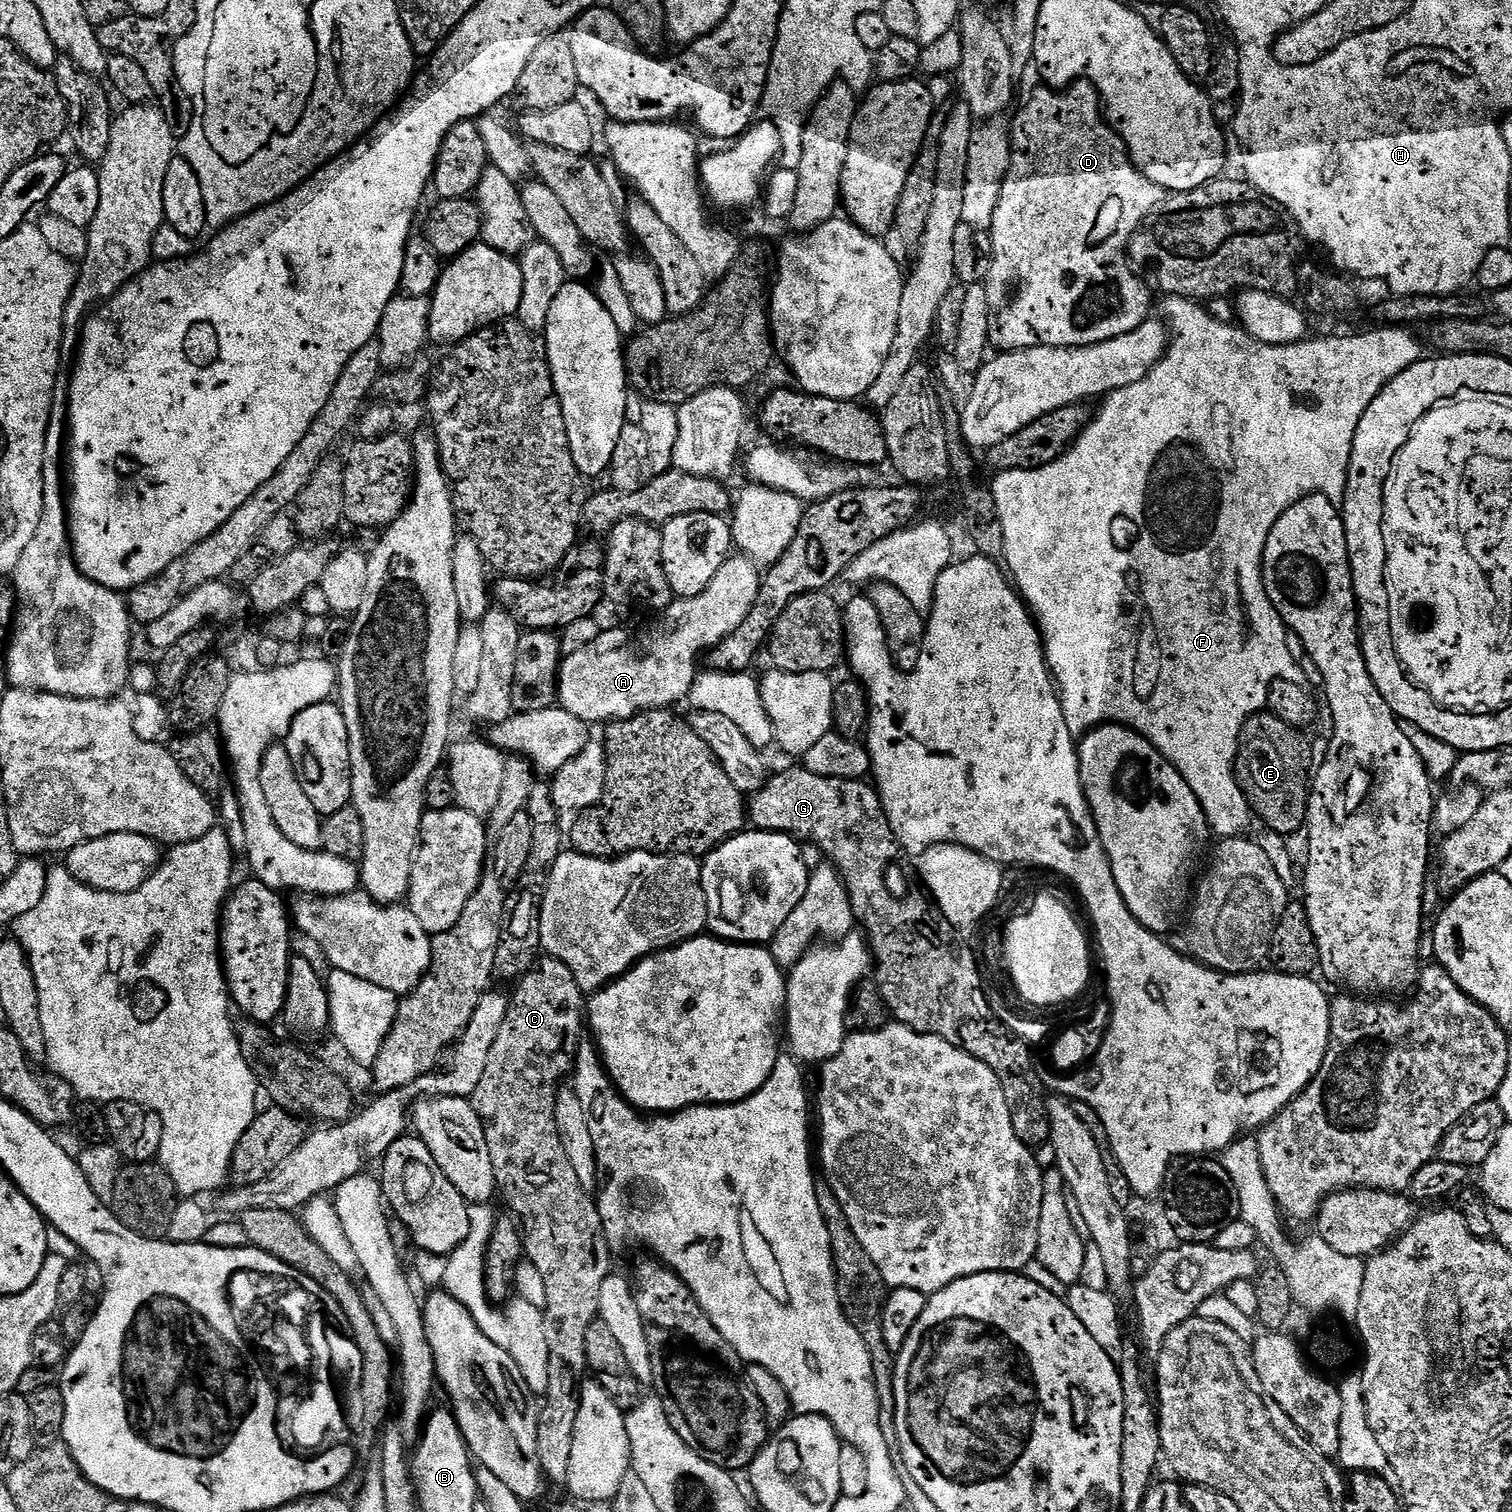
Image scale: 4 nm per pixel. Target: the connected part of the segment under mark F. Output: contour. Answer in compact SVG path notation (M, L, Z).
M1169 296L1163 302L1165 303L1165 314L1163 313L1163 315L1170 325L1171 340L1164 357L1148 371L1146 378L1142 378L1142 382L1134 382L1134 386L1126 386L1117 392L1109 392L1107 396L1103 397L1101 404L1104 405L1101 406L1100 413L1097 416L1095 413L1091 417L1090 422L1085 426L1080 437L1076 439L1076 443L1064 455L1059 456L1053 464L1047 464L1041 468L1001 472L995 477L996 481L990 484L990 488L996 498L996 518L1000 521L1002 534L1004 535L1004 554L1002 560L1006 565L1007 575L1014 581L1016 591L1020 593L1024 603L1028 605L1031 615L1040 629L1040 638L1044 642L1044 658L1048 661L1048 670L1052 673L1052 679L1055 687L1058 689L1062 714L1066 718L1066 726L1070 726L1073 736L1077 738L1083 736L1085 732L1091 732L1092 729L1100 727L1102 724L1123 724L1125 728L1133 728L1137 734L1146 737L1176 767L1178 774L1182 774L1182 778L1186 778L1190 790L1194 790L1194 794L1206 814L1211 833L1219 839L1235 839L1245 835L1250 822L1252 823L1251 808L1236 780L1234 771L1236 750L1240 739L1240 732L1244 728L1244 722L1245 720L1249 720L1251 716L1257 715L1267 705L1268 687L1274 681L1292 680L1296 684L1307 685L1307 676L1300 669L1300 661L1290 654L1290 649L1286 646L1286 636L1289 632L1288 627L1286 627L1284 619L1280 617L1278 610L1272 605L1270 598L1266 594L1266 586L1264 585L1264 547L1268 541L1268 535L1274 526L1274 522L1278 522L1280 515L1290 506L1294 506L1294 502L1298 502L1304 496L1319 494L1325 496L1334 505L1343 505L1344 495L1346 494L1346 482L1348 481L1348 467L1350 466L1350 458L1352 457L1352 443L1354 442L1354 434L1358 430L1358 422L1362 418L1362 414L1366 414L1370 402L1374 402L1374 398L1378 398L1380 391L1394 377L1402 374L1402 370L1406 370L1419 362L1422 358L1422 352L1420 352L1419 342L1408 333L1411 331L1404 326L1376 326L1373 327L1373 332L1364 332L1361 336L1324 336L1321 340L1305 338L1299 344L1286 344L1283 346L1278 344L1263 344L1255 340L1249 332L1244 331L1243 328L1237 326L1235 323L1232 323L1232 325L1227 324L1224 320L1211 320L1208 317L1207 310L1204 309L1207 307L1201 306L1195 300L1190 300L1183 296Z

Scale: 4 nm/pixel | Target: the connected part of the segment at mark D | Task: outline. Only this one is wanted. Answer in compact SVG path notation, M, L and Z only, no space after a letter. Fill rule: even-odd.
M1078 80L1063 90L1047 86L1039 87L1029 94L1028 101L1021 106L1020 113L1016 116L1016 121L1010 124L1012 165L1008 168L1008 173L1005 174L1000 187L998 206L994 210L990 229L992 252L987 279L996 284L989 283L986 291L989 297L996 298L1004 292L1004 288L1000 284L1016 284L1016 293L1013 294L1012 301L997 316L995 313L995 327L990 332L991 347L1000 352L1017 352L1020 348L1040 348L1043 344L1048 344L1052 348L1081 348L1082 346L1094 346L1098 342L1110 342L1110 338L1118 338L1122 334L1130 334L1130 330L1138 330L1138 326L1142 326L1142 322L1149 319L1151 312L1148 311L1152 308L1153 289L1151 287L1148 289L1143 284L1145 281L1135 271L1100 272L1100 268L1106 267L1119 252L1121 255L1127 249L1129 242L1132 241L1132 236L1140 229L1144 219L1164 203L1166 199L1164 188L1150 182L1150 178L1146 178L1146 174L1142 174L1133 166L1132 160L1128 157L1128 148L1124 144L1124 139L1104 119L1100 96L1093 84L1089 84L1086 80Z

